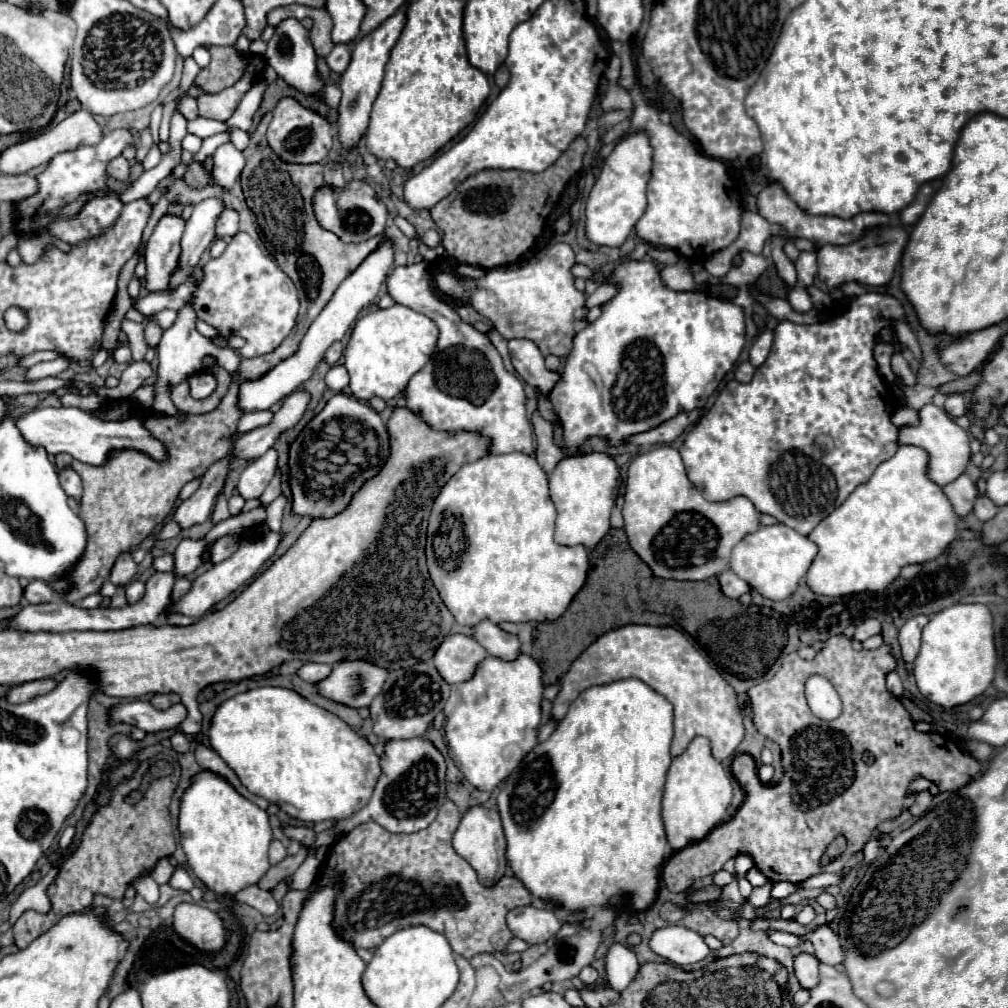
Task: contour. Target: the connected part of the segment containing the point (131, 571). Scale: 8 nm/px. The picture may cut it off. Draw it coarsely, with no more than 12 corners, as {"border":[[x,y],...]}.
{"border":[[129,553],[117,557],[109,581],[113,585],[131,583],[137,563]]}

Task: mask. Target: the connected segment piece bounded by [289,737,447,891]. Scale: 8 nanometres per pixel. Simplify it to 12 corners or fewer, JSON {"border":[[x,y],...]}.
{"border":[[423,737],[387,741],[383,775],[353,817],[317,833],[289,889],[315,881],[317,849],[369,819],[415,833],[445,801],[443,753]]}

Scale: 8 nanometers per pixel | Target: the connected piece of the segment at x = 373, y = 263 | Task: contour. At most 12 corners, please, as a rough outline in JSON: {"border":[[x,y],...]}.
{"border":[[385,239],[335,291],[299,351],[239,391],[243,413],[291,395],[377,297]]}

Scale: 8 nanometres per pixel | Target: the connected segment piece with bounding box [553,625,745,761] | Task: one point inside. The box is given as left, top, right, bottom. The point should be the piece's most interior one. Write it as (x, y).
(665, 658)

